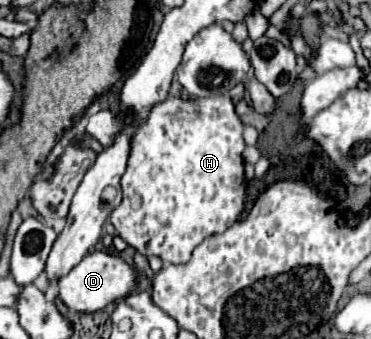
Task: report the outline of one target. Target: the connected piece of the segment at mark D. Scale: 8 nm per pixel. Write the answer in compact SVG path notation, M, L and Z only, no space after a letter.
M91 252L67 276L59 280L59 298L65 302L69 310L91 314L115 300L121 300L133 288L135 288L135 270L127 262L109 252Z

